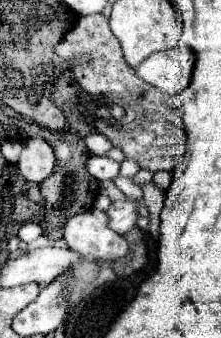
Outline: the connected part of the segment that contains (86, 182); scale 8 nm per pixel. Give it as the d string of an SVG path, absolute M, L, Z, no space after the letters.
M27 123L25 125L25 133L29 137L43 137L49 145L53 145L55 153L57 153L57 165L53 169L53 173L41 183L41 193L45 197L45 221L41 223L43 235L57 241L63 237L63 225L67 223L67 219L71 219L73 215L79 215L87 209L93 207L93 201L97 197L97 189L99 189L99 181L95 177L91 177L87 173L87 159L89 159L89 151L85 147L85 141L79 135L59 135L53 133L49 129L43 129L35 123Z

